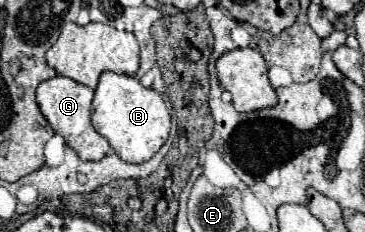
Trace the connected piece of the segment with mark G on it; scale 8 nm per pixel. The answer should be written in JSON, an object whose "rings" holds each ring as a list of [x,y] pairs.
{"rings":[[[54,76],[36,88],[36,102],[40,106],[42,116],[48,120],[52,130],[56,134],[60,134],[72,150],[76,150],[76,154],[82,160],[102,160],[110,150],[108,140],[104,136],[100,136],[90,122],[92,96],[94,96],[94,92],[88,86],[84,86],[72,78],[66,78],[66,76]]]}

